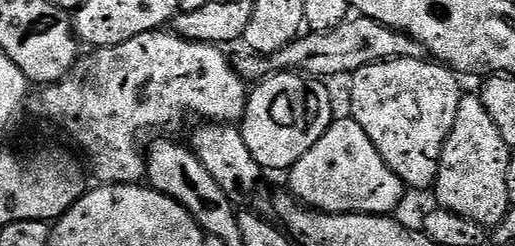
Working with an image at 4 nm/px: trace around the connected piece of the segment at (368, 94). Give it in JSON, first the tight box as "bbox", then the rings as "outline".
{"bbox":[350,59,460,188],"outline":[[[386,59],[383,63],[365,65],[350,79],[350,118],[365,129],[385,165],[401,177],[404,188],[434,188],[443,143],[453,129],[453,121],[457,121],[460,76],[438,61]]]}

